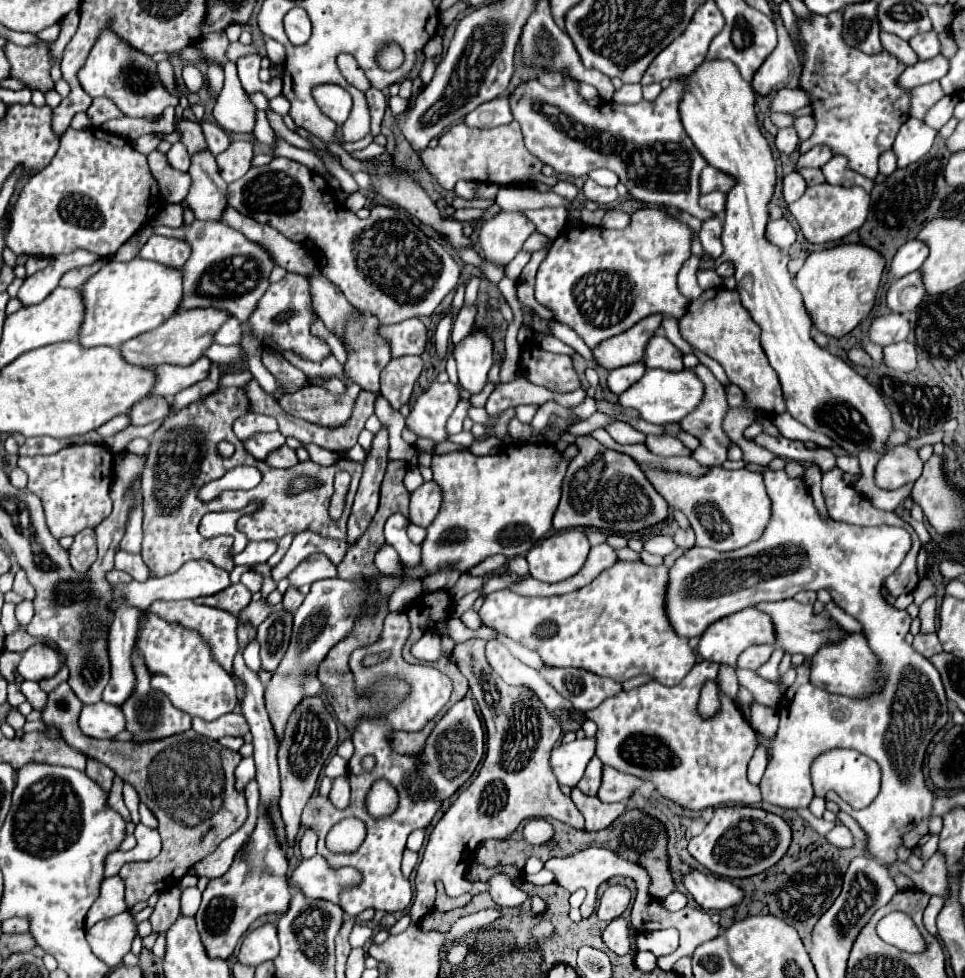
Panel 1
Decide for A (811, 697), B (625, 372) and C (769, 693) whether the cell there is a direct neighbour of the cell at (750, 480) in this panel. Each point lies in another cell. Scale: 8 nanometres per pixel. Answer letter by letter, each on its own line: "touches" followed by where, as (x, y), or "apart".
A: touches (759, 536)
B: apart
C: apart

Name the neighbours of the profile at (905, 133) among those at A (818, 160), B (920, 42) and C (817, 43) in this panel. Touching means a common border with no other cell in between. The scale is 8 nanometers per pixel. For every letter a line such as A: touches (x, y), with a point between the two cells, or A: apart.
A: apart
B: apart
C: touches (898, 131)

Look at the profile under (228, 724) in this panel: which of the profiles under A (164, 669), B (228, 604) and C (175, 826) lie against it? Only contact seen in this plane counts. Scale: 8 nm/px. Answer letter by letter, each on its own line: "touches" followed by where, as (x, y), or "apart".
A: touches (215, 718)
B: apart
C: touches (202, 735)

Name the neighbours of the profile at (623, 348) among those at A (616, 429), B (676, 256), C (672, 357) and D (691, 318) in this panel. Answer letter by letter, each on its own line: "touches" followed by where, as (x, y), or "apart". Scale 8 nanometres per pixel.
A: apart
B: touches (626, 330)
C: touches (648, 342)
D: apart

